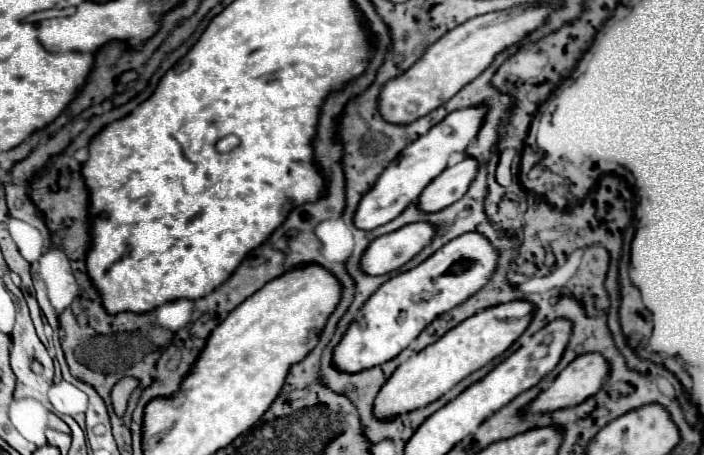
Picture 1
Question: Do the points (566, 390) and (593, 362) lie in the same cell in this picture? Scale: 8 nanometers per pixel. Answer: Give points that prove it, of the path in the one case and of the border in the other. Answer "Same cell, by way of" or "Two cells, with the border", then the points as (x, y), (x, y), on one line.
Same cell, by way of (586, 381)

